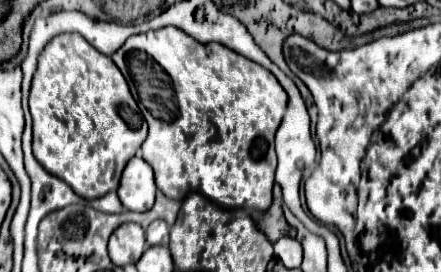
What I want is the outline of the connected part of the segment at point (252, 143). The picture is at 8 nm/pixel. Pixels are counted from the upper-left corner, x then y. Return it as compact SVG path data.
M166 26L162 30L150 30L146 34L134 34L130 36L124 46L120 50L116 50L112 54L114 64L120 68L120 72L124 74L124 78L130 84L132 96L140 108L140 112L144 114L146 122L148 122L148 138L142 144L142 158L154 168L154 176L156 176L156 186L174 200L182 200L188 192L202 192L206 198L210 198L212 202L218 202L226 208L254 208L254 210L268 210L268 206L272 204L272 186L274 186L274 170L276 170L276 152L274 152L274 134L282 122L284 110L286 110L286 102L288 96L284 92L284 88L278 84L278 80L274 78L272 72L268 72L266 68L250 62L248 58L240 56L238 52L222 46L222 44L202 44L198 40L194 40L192 36L188 36L186 32L182 32L180 28L174 26Z

